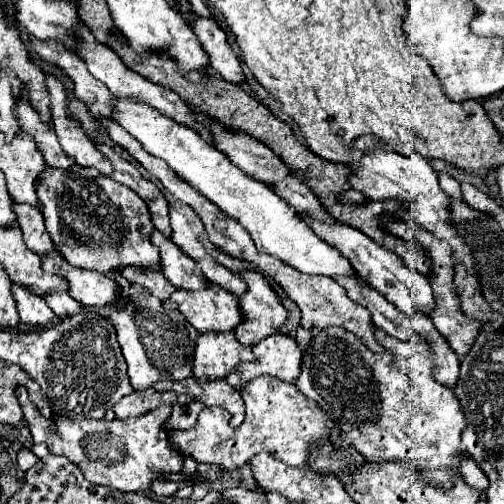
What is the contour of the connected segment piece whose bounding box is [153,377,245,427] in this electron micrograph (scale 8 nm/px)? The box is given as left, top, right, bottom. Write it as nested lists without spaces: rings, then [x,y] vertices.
[[[185,379],[185,381],[159,381],[153,385],[159,393],[163,391],[177,391],[177,393],[185,393],[191,399],[201,401],[205,407],[217,405],[223,407],[231,413],[231,427],[239,427],[243,423],[245,417],[245,405],[241,399],[241,393],[233,387],[229,387],[229,383],[225,379],[217,379],[217,381],[207,381],[207,379]]]

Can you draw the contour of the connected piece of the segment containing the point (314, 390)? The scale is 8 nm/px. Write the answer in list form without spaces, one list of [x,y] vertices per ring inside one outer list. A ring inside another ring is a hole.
[[[341,327],[313,329],[313,339],[303,353],[301,375],[295,381],[297,389],[319,403],[335,421],[335,435],[331,437],[335,449],[355,447],[369,463],[379,461],[401,461],[411,463],[421,475],[427,475],[439,489],[453,489],[455,479],[461,475],[461,459],[469,457],[461,449],[461,433],[465,429],[465,415],[457,403],[455,393],[437,383],[433,377],[435,355],[427,343],[421,341],[399,341],[377,329],[375,337],[383,347],[391,349],[385,355],[373,355],[353,333]]]

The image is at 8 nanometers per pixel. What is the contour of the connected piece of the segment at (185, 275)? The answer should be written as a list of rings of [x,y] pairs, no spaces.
[[[153,231],[151,243],[159,249],[161,265],[163,265],[161,271],[165,275],[165,279],[169,279],[177,289],[187,289],[187,291],[195,289],[197,291],[197,289],[205,289],[211,285],[201,275],[197,263],[193,263],[193,259],[189,259],[171,239],[167,239],[159,231]]]

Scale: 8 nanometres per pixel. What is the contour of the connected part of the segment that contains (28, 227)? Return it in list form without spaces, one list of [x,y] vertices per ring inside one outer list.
[[[13,205],[15,213],[17,213],[17,221],[19,227],[23,231],[23,239],[25,245],[37,253],[37,255],[47,255],[47,253],[55,253],[53,241],[49,239],[49,231],[45,231],[45,223],[43,223],[43,215],[37,207],[29,207],[29,205]]]

